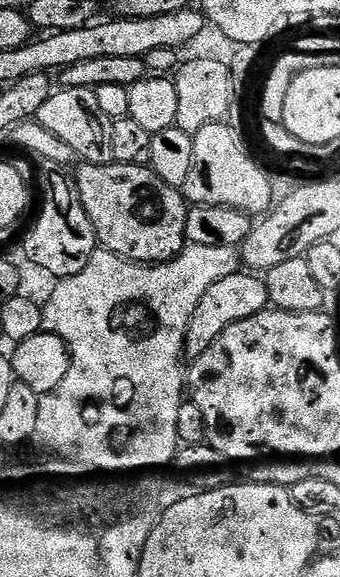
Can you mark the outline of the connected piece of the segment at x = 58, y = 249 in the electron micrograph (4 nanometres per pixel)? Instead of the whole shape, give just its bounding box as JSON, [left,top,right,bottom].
[22,167,98,279]

